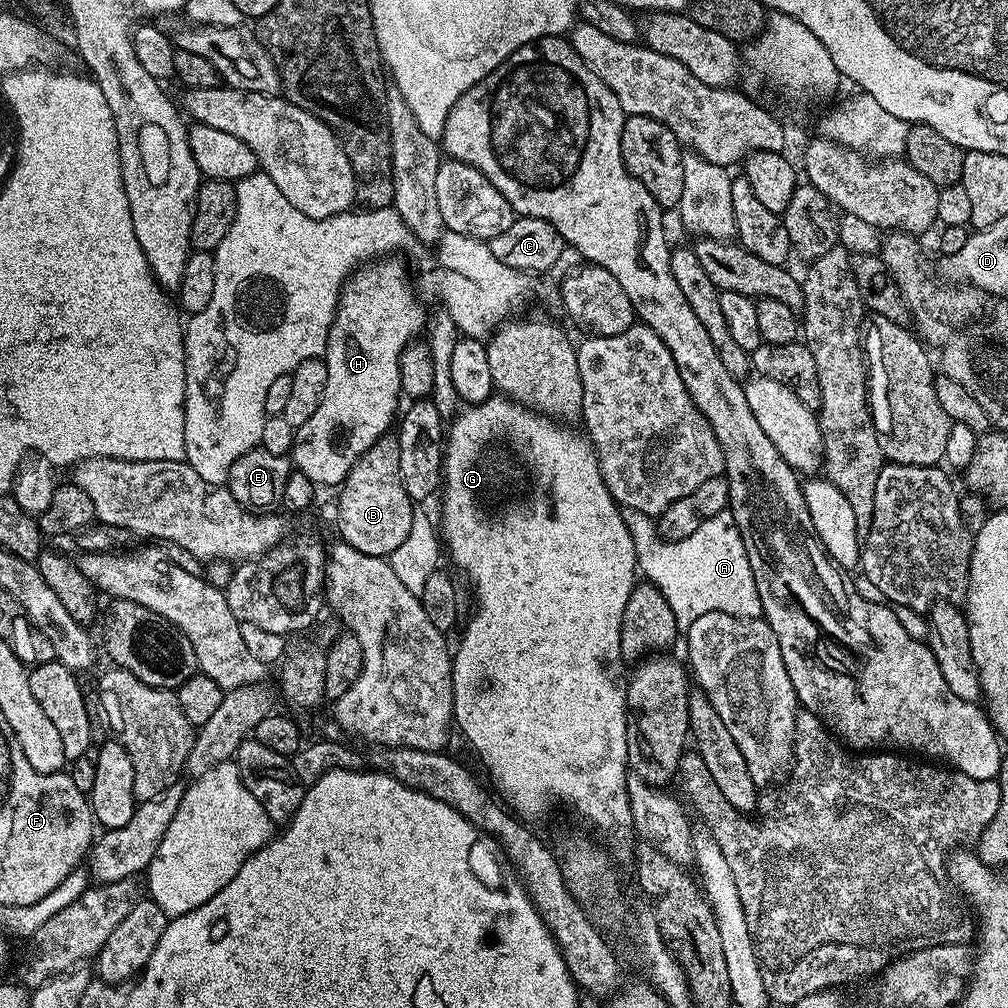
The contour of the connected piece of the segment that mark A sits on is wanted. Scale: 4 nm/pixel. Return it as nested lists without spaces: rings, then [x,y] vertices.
[[[633,508],[623,509],[626,530],[630,530],[630,538],[634,538],[636,563],[643,579],[652,584],[666,602],[670,602],[670,610],[676,615],[677,629],[687,630],[694,622],[707,612],[732,614],[744,619],[757,619],[763,615],[761,599],[754,585],[754,574],[750,569],[749,556],[746,554],[745,543],[742,542],[738,526],[733,520],[731,509],[724,509],[702,522],[701,526],[691,535],[689,541],[667,541],[658,538],[658,524],[655,519],[642,514]]]

